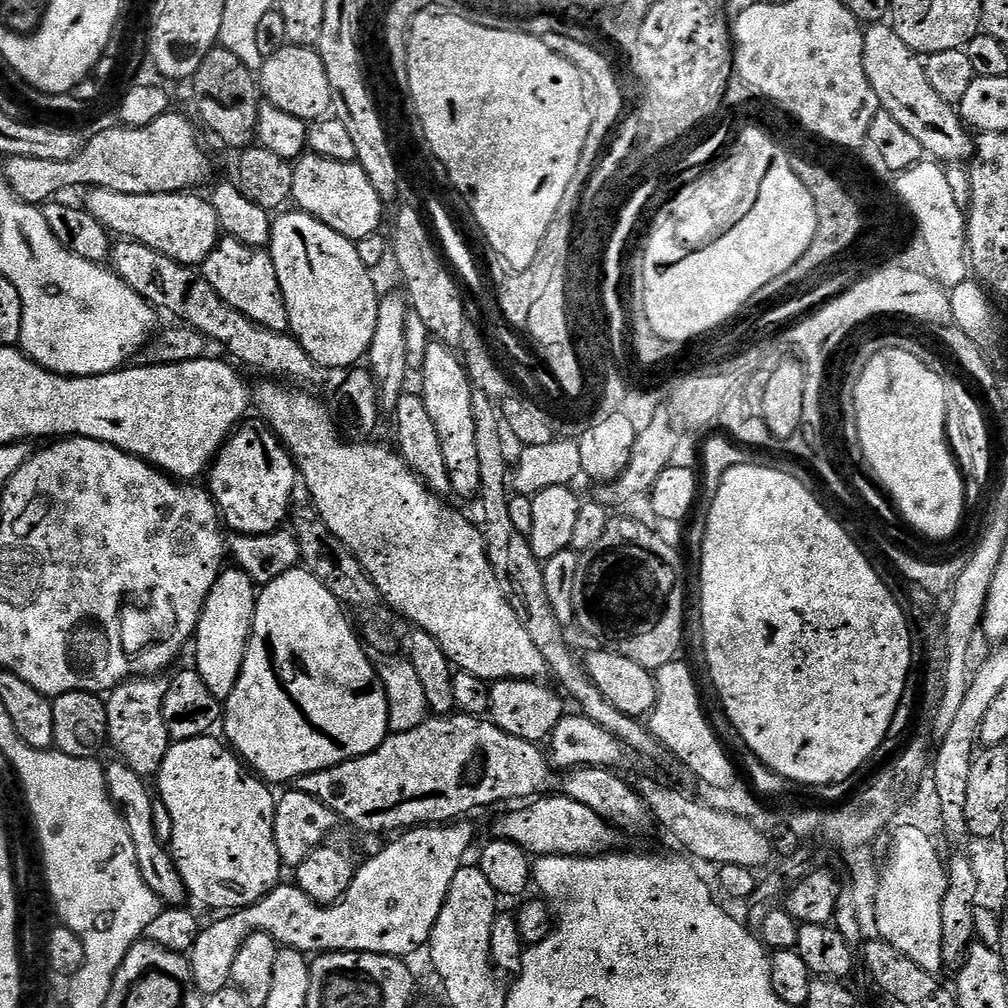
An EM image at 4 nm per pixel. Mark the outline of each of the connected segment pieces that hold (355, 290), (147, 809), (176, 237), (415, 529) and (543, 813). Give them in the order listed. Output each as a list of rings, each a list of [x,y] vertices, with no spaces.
[[[285,211],[280,214],[285,216],[277,215],[273,219],[270,245],[274,270],[278,274],[278,286],[282,286],[282,298],[286,298],[288,332],[321,369],[351,369],[367,357],[374,342],[374,326],[378,326],[380,296],[372,281],[373,273],[364,265],[362,258],[358,258],[353,241],[342,238],[342,234],[330,230],[330,226],[318,222],[318,218],[310,214],[291,211]]]
[[[113,759],[113,764],[110,763],[104,769],[104,777],[106,778],[106,786],[108,787],[108,796],[112,799],[112,803],[120,809],[120,815],[124,817],[126,822],[126,830],[130,830],[130,842],[134,842],[134,858],[138,858],[138,870],[142,874],[142,878],[146,882],[146,886],[150,888],[164,906],[180,906],[185,903],[186,889],[182,878],[176,869],[176,863],[172,860],[172,853],[166,847],[165,841],[159,840],[156,836],[156,831],[152,825],[154,818],[154,799],[153,793],[148,793],[145,777],[134,774],[134,770],[130,770],[130,766],[126,766],[123,760]]]
[[[90,188],[87,189],[88,197],[82,200],[83,207],[102,226],[107,228],[109,233],[115,234],[120,238],[136,240],[142,246],[154,250],[158,254],[166,254],[174,262],[185,266],[200,266],[204,260],[216,248],[222,239],[222,229],[218,222],[218,214],[214,210],[211,199],[204,200],[200,194],[187,192],[167,192],[166,194],[122,194],[109,188]]]
[[[272,378],[265,379],[263,382],[265,384],[260,384],[254,388],[254,408],[255,411],[256,408],[260,411],[259,419],[276,433],[276,437],[282,441],[285,448],[288,449],[288,453],[292,455],[292,459],[295,460],[299,479],[302,481],[303,487],[305,484],[309,494],[312,495],[310,504],[319,523],[329,528],[350,549],[354,558],[358,558],[358,562],[362,564],[366,574],[374,582],[374,586],[378,586],[380,597],[384,599],[385,605],[389,609],[393,608],[394,611],[401,612],[409,620],[409,625],[426,630],[426,634],[430,634],[430,638],[434,638],[434,642],[438,642],[438,646],[442,646],[448,661],[461,672],[469,672],[489,682],[498,680],[539,681],[544,676],[547,677],[549,671],[546,666],[546,658],[542,658],[542,654],[538,654],[534,642],[530,642],[530,634],[526,634],[526,626],[522,626],[518,614],[514,614],[510,602],[506,602],[506,594],[502,594],[502,586],[498,586],[498,578],[488,561],[483,531],[477,525],[475,528],[466,517],[459,516],[454,509],[447,508],[440,501],[443,499],[409,468],[408,463],[400,457],[399,451],[395,447],[387,448],[384,444],[347,444],[346,441],[340,440],[340,432],[336,429],[336,424],[332,421],[327,406],[318,397],[311,396],[308,393],[311,391],[301,390],[299,387],[289,386],[287,383],[277,382]]]
[[[548,794],[517,808],[520,808],[517,812],[508,812],[497,818],[491,835],[497,840],[514,842],[533,857],[599,856],[613,851],[617,829],[594,814],[590,806],[582,806],[582,802],[574,802],[563,794]]]

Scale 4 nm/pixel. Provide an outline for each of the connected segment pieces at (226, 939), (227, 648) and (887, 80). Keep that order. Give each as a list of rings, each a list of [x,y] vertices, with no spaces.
[[[456,822],[451,826],[417,826],[411,830],[405,831],[403,834],[397,835],[396,841],[393,844],[388,844],[384,849],[381,850],[377,856],[372,856],[364,865],[355,869],[355,876],[352,879],[352,884],[346,890],[343,897],[341,897],[339,903],[322,906],[318,902],[314,902],[305,894],[295,883],[281,882],[276,885],[272,891],[267,892],[264,897],[256,904],[250,905],[249,908],[238,908],[235,909],[225,920],[216,920],[212,925],[201,927],[198,938],[194,942],[192,951],[190,953],[190,963],[192,966],[192,977],[196,983],[196,989],[199,992],[204,993],[205,997],[213,996],[218,994],[224,988],[229,987],[232,979],[232,966],[234,964],[234,958],[238,954],[241,944],[244,943],[244,939],[250,935],[251,932],[268,932],[270,938],[276,940],[277,945],[285,948],[293,948],[299,952],[305,954],[319,954],[322,952],[369,952],[370,954],[382,954],[383,956],[398,956],[401,958],[408,958],[411,952],[416,952],[425,947],[430,938],[430,934],[434,930],[434,922],[438,922],[438,914],[442,914],[442,906],[446,902],[448,897],[448,891],[450,890],[450,882],[454,882],[454,874],[458,874],[458,870],[465,863],[464,855],[468,852],[468,847],[472,844],[472,828],[468,822]]]
[[[228,566],[221,571],[204,603],[194,637],[194,670],[202,682],[206,682],[206,690],[210,690],[210,694],[214,694],[221,702],[227,701],[240,677],[248,639],[252,637],[257,595],[258,588],[252,579],[242,569]]]
[[[887,23],[871,25],[864,34],[864,65],[866,78],[870,78],[870,86],[874,86],[874,94],[878,94],[883,111],[897,119],[914,138],[924,147],[925,153],[933,161],[944,160],[967,161],[974,151],[974,140],[959,111],[947,104],[930,86],[930,78],[926,78],[924,60],[898,38],[895,28]]]

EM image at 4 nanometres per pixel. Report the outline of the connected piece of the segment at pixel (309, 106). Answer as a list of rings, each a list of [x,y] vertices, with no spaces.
[[[289,46],[267,57],[258,76],[258,84],[267,103],[309,122],[323,120],[334,107],[334,91],[319,51],[312,46]]]

